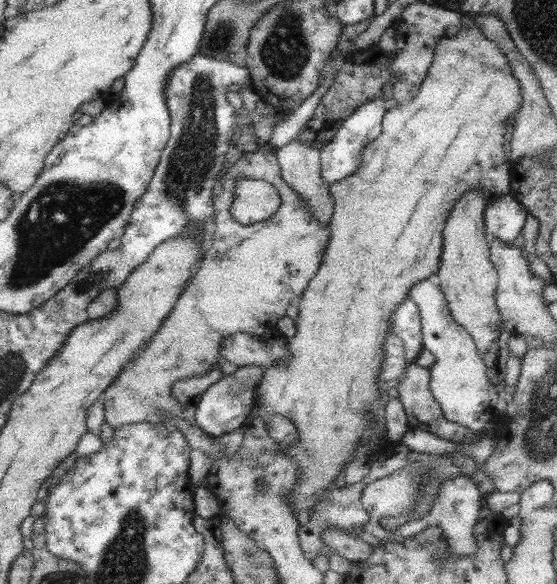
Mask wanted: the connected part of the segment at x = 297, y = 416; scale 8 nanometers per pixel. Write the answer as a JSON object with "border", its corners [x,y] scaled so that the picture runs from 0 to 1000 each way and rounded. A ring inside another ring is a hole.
{"border":[[[829,27],[828,38],[831,38],[831,46],[822,46],[813,63],[804,65],[797,62],[783,74],[777,86],[777,101],[765,122],[765,130],[754,140],[750,158],[729,176],[718,180],[698,178],[693,183],[693,192],[688,193],[684,205],[684,224],[671,240],[650,252],[643,284],[616,307],[591,317],[592,337],[601,346],[600,366],[592,384],[589,384],[594,409],[575,462],[548,495],[548,503],[533,515],[537,541],[530,550],[531,568],[522,582],[515,586],[515,592],[521,596],[521,603],[524,603],[524,615],[517,618],[517,613],[513,613],[513,618],[503,618],[497,627],[476,635],[469,658],[461,663],[461,682],[469,685],[469,693],[460,692],[456,695],[454,707],[434,731],[436,755],[431,771],[425,772],[425,784],[461,788],[463,798],[481,798],[494,789],[494,781],[501,777],[501,771],[512,771],[513,777],[526,781],[533,788],[540,805],[540,824],[519,846],[519,858],[526,863],[526,875],[533,880],[542,901],[557,894],[569,872],[569,863],[576,860],[576,853],[587,844],[587,837],[594,836],[598,832],[596,825],[601,825],[610,810],[618,808],[621,788],[632,781],[632,774],[639,767],[639,757],[646,753],[646,747],[657,736],[657,723],[661,723],[657,719],[657,702],[668,695],[668,688],[671,688],[671,682],[679,675],[675,644],[680,644],[680,637],[684,637],[686,587],[689,587],[689,579],[702,568],[700,541],[718,524],[718,517],[731,510],[731,503],[743,486],[767,478],[772,469],[785,464],[794,430],[795,387],[811,351],[828,337],[833,327],[847,324],[858,324],[867,329],[873,349],[914,329],[917,281],[901,259],[901,241],[905,240],[901,231],[905,229],[908,202],[921,199],[934,182],[934,147],[930,147],[926,134],[919,130],[921,127],[908,98],[885,72],[880,72],[880,67],[874,67],[864,57],[860,41],[853,39],[844,29],[833,27]],[[474,711],[510,711],[524,717],[524,724],[535,735],[535,753],[519,765],[510,759],[501,759],[478,736],[478,726],[474,726],[474,716],[470,716]]]}

